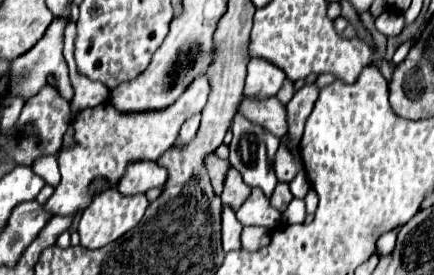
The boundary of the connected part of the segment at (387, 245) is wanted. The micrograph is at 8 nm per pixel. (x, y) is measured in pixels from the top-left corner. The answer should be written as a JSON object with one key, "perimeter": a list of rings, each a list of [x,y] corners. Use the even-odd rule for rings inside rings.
{"perimeter":[[[399,228],[397,230],[389,230],[387,234],[381,234],[379,236],[376,246],[379,250],[380,256],[389,255],[389,252],[392,252],[395,248],[395,243],[397,240],[397,232],[399,232]]]}

